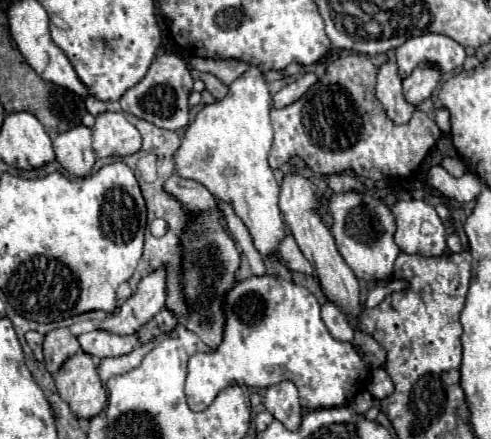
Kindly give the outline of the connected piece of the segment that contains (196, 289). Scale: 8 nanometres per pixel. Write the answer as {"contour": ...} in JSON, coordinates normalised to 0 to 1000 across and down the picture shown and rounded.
{"contour":[[[350,399],[338,412],[334,426],[346,444],[354,444],[367,462],[375,462],[375,472],[383,481],[403,481],[415,490],[403,490],[399,503],[383,508],[383,522],[375,531],[375,672],[391,699],[379,745],[391,749],[403,768],[411,768],[411,777],[424,790],[444,790],[452,777],[452,754],[456,754],[456,713],[452,713],[452,686],[460,677],[460,663],[481,645],[481,613],[489,604],[489,572],[481,563],[481,554],[464,540],[464,531],[456,526],[456,513],[444,499],[444,472],[436,458],[436,444],[411,426],[399,412],[387,408],[371,408],[367,399]]]}

